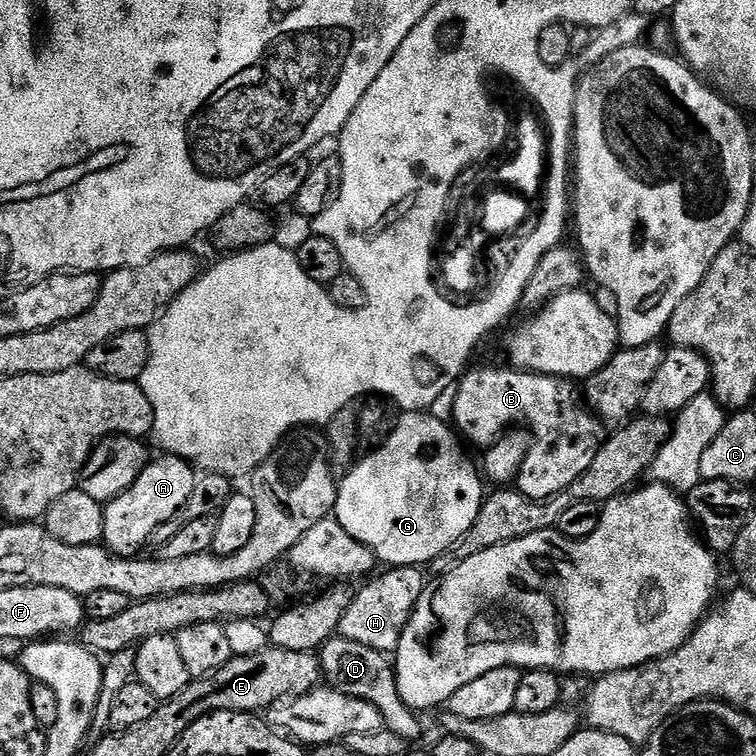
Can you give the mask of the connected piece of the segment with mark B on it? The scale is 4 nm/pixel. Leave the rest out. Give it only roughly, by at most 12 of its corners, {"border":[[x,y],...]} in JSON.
{"border":[[473,367],[451,423],[532,441],[514,484],[546,501],[590,470],[598,422],[573,381]]}

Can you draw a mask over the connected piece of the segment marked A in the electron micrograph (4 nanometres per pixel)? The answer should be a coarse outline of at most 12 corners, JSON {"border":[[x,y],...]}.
{"border":[[153,459],[104,505],[103,547],[132,558],[183,513],[198,476]]}

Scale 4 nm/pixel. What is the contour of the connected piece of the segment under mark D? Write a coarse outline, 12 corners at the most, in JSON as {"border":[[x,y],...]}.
{"border":[[339,634],[319,649],[327,687],[378,706],[412,742],[424,728],[385,653]]}

